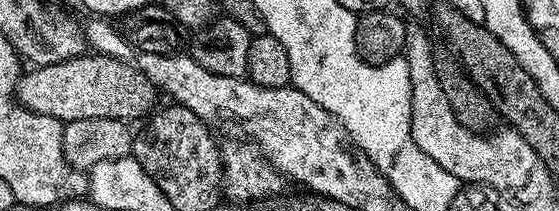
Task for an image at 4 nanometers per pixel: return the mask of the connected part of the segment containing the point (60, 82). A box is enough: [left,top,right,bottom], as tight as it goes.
[16,53,158,125]

